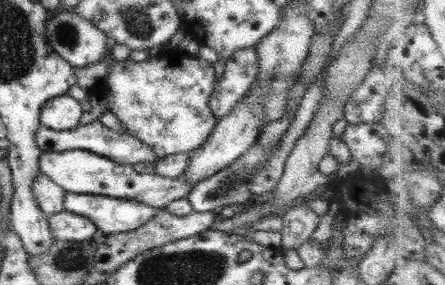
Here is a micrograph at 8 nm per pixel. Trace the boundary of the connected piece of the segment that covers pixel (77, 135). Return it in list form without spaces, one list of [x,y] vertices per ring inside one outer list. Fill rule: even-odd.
[[[98,120],[85,125],[78,125],[74,129],[54,131],[47,127],[39,126],[35,131],[35,142],[41,152],[61,152],[64,150],[82,150],[101,155],[118,165],[133,163],[152,163],[156,158],[154,152],[145,143],[138,141],[126,132],[114,132],[100,124]]]

